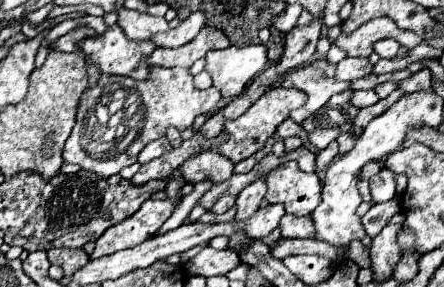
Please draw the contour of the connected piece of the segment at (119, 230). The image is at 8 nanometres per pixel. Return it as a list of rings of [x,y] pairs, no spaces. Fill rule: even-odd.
[[[174,172],[172,178],[174,180],[164,190],[168,194],[168,200],[146,200],[134,216],[108,228],[96,240],[96,248],[90,254],[90,260],[110,256],[110,254],[130,248],[130,246],[138,246],[138,242],[144,242],[146,238],[156,234],[158,228],[170,218],[170,214],[174,210],[174,200],[178,200],[178,192],[184,186],[182,174]]]

